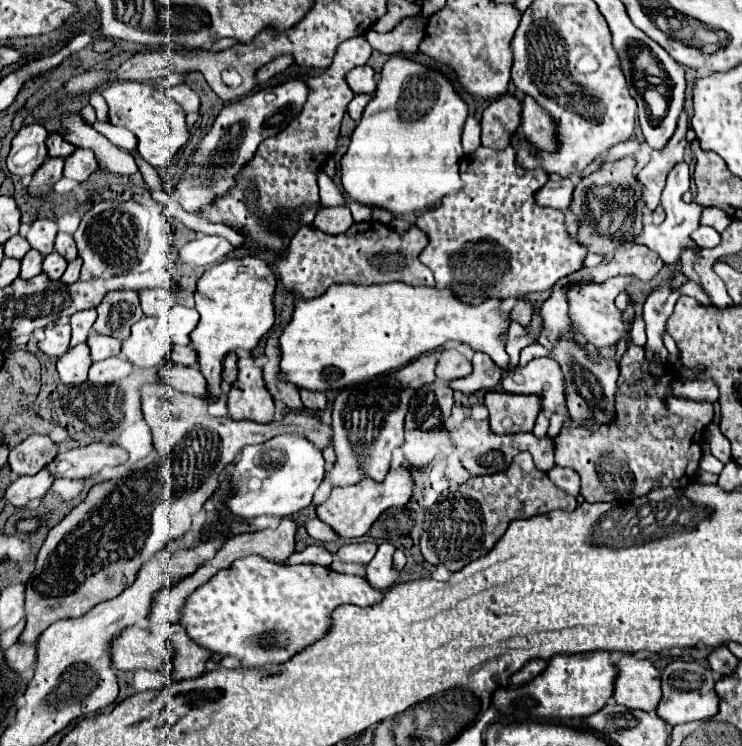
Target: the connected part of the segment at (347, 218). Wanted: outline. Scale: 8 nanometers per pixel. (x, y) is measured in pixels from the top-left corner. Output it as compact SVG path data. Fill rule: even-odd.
M335 206L335 208L321 208L315 214L313 226L327 234L341 234L347 232L353 224L353 216L347 206Z

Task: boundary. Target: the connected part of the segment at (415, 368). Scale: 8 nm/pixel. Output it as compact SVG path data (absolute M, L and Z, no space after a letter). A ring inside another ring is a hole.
M425 354L407 366L377 376L369 382L353 384L341 390L333 404L333 448L337 454L335 464L325 472L327 482L337 486L353 486L363 478L371 478L375 482L383 482L389 472L391 452L403 446L403 418L407 414L409 402L413 394L425 386L435 382L435 366L437 356Z

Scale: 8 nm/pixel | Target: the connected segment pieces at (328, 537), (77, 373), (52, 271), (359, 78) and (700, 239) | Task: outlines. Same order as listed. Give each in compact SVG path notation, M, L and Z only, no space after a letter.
M309 520L309 522L305 522L305 528L307 528L309 536L315 538L317 542L335 542L335 540L339 540L339 534L329 524L325 524L321 520Z
M77 344L57 360L57 374L65 384L81 384L87 380L89 364L91 360L87 344Z
M55 252L47 254L45 260L43 260L43 274L49 276L49 280L59 280L61 278L61 272L65 272L67 268L67 262L63 256L57 256Z
M357 66L349 72L347 76L347 84L351 86L351 90L355 94L373 94L377 84L375 84L375 78L373 78L373 68L371 66Z
M699 226L693 236L701 248L715 248L721 242L721 234L711 226Z

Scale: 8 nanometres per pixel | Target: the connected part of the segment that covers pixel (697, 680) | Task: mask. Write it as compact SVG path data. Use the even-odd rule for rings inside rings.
M675 660L667 664L667 668L661 674L661 690L663 696L657 706L657 716L663 718L669 726L705 720L713 714L717 714L717 696L713 696L713 670L709 666L703 666L699 662L681 662Z

